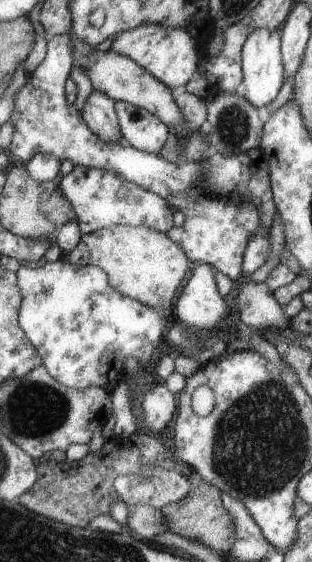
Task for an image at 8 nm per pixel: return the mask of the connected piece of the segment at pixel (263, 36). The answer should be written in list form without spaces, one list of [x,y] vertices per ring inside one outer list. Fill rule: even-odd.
[[[266,28],[254,30],[246,38],[241,54],[241,66],[244,68],[244,82],[240,91],[254,107],[262,109],[277,99],[277,95],[280,93],[285,81],[284,53],[281,51],[281,32]]]

